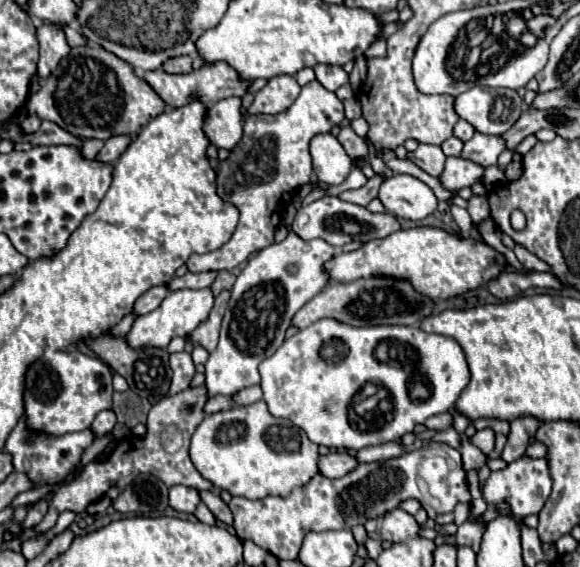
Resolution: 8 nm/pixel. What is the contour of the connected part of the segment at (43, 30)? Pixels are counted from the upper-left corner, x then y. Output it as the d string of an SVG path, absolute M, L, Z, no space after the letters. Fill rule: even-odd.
M39 23L37 39L39 39L39 45L41 45L41 57L39 57L39 63L37 63L37 77L43 81L51 75L51 71L69 53L71 47L67 45L63 31L57 25L51 25L51 23Z

